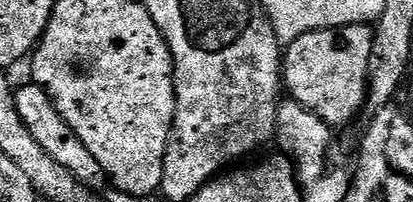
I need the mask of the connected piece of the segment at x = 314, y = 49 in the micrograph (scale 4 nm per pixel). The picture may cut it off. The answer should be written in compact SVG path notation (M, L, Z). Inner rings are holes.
M370 24L344 25L342 29L318 29L315 33L306 33L286 46L281 61L281 81L289 92L290 100L301 103L309 111L332 127L347 125L364 108L364 104L355 101L355 77L363 77L363 69L370 73L371 59L375 55L375 29Z

